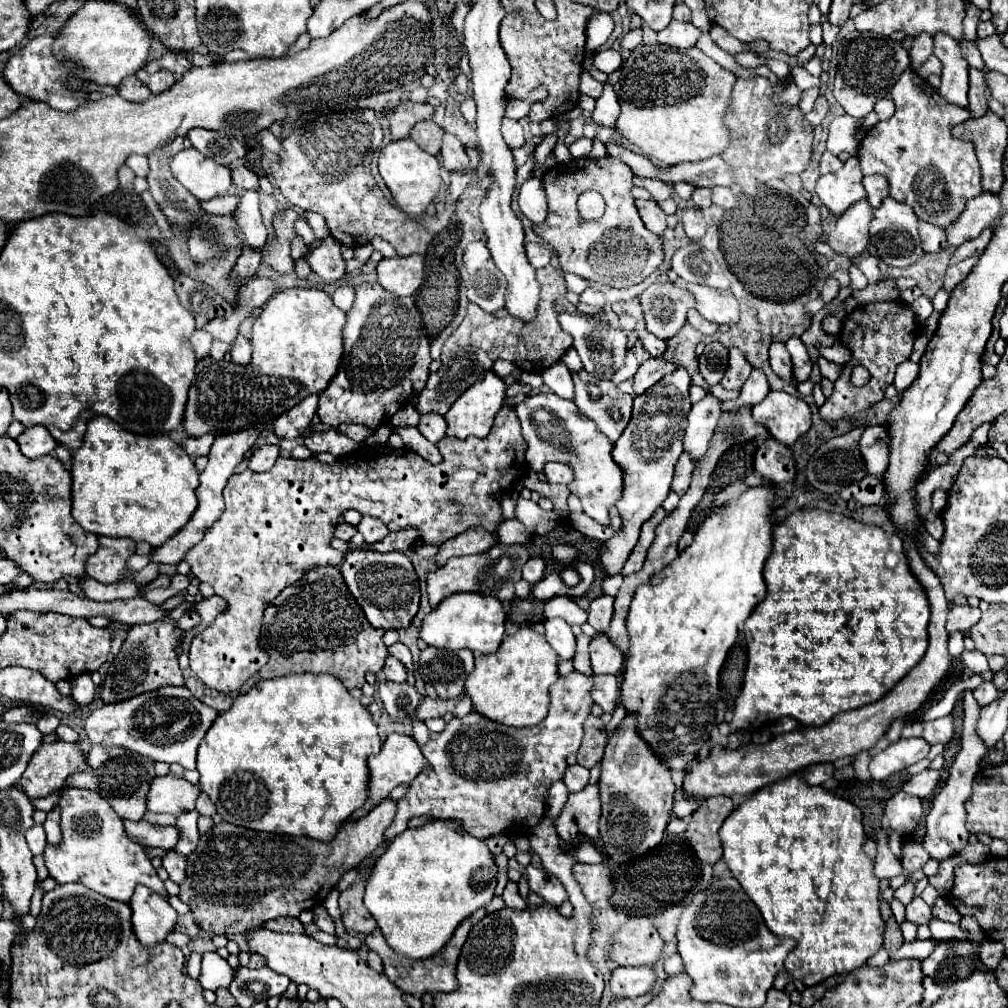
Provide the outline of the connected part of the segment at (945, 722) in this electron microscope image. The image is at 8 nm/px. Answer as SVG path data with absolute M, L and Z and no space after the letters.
M945 716L939 720L931 720L925 722L925 730L923 730L923 738L933 746L933 744L947 744L953 736L953 718Z

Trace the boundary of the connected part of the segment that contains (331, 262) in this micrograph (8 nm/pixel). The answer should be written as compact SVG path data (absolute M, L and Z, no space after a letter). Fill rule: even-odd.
M327 236L321 244L321 248L307 250L303 256L311 270L327 284L337 282L345 274L345 262L341 258L341 244L335 242L331 236Z

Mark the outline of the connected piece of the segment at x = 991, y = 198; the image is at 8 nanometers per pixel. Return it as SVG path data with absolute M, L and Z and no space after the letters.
M983 192L977 198L967 202L959 222L955 226L947 226L947 242L949 246L961 246L967 240L977 238L987 226L991 226L1001 216L1001 196Z

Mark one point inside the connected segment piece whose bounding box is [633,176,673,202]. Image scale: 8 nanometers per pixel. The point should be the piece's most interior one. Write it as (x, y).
(659, 190)

